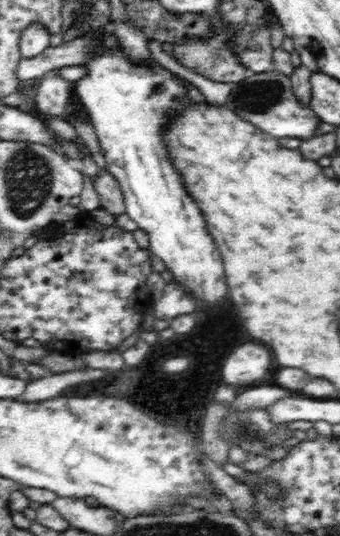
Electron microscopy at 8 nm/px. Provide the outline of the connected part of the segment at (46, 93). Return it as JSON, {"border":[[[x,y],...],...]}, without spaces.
{"border":[[[58,69],[47,71],[47,74],[40,78],[34,98],[37,115],[43,120],[47,117],[61,116],[67,100],[73,95],[72,88],[73,83],[61,77]]]}

